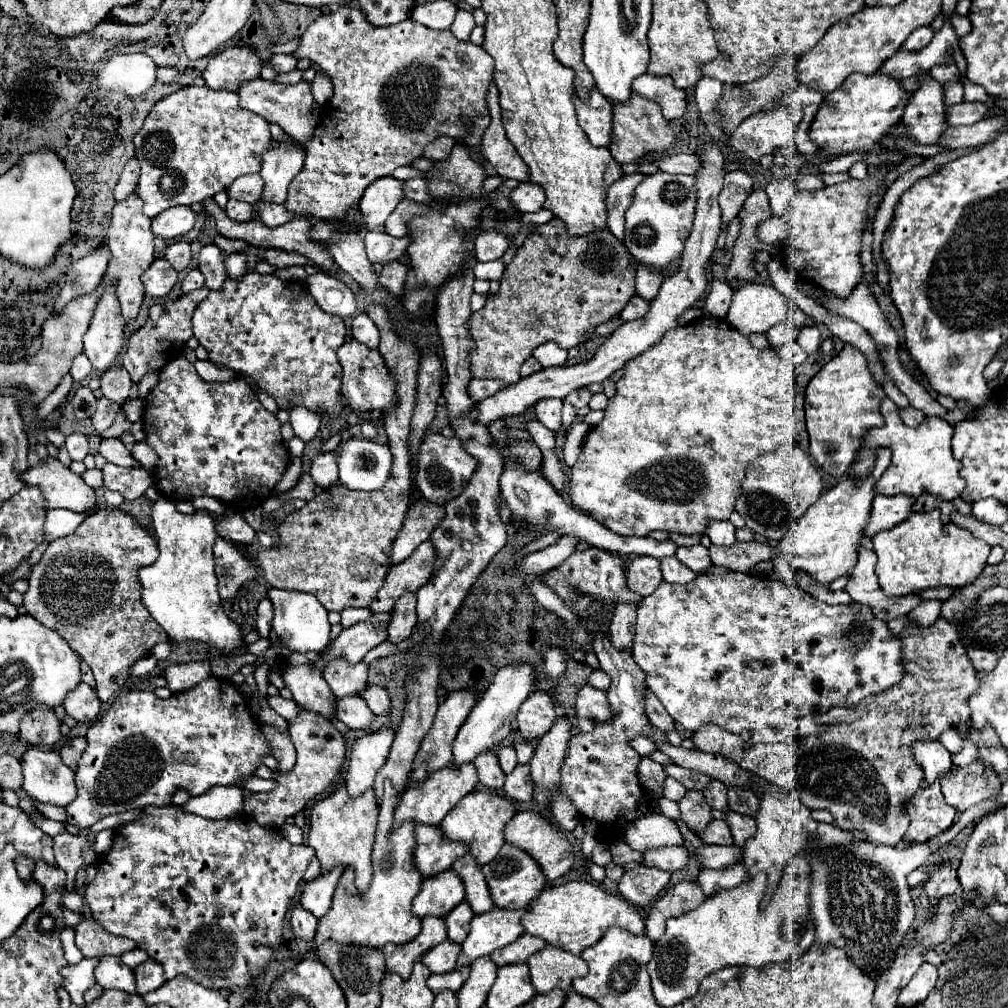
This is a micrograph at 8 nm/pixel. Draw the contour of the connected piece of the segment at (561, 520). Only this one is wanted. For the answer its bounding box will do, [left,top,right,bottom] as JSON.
[499,461,677,559]

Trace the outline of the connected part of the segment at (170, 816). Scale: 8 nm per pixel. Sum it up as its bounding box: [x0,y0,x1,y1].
[85,805,315,991]

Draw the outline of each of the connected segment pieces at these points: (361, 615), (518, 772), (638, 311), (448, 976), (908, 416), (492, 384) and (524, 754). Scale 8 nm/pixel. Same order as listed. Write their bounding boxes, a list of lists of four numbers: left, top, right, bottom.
[[341,609,373,629],[503,765,535,801],[619,295,649,323],[427,969,463,993],[901,407,925,427],[469,379,507,401],[513,743,535,763]]

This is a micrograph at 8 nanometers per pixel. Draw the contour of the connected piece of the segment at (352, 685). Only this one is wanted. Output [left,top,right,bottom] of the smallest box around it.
[323,657,367,697]

